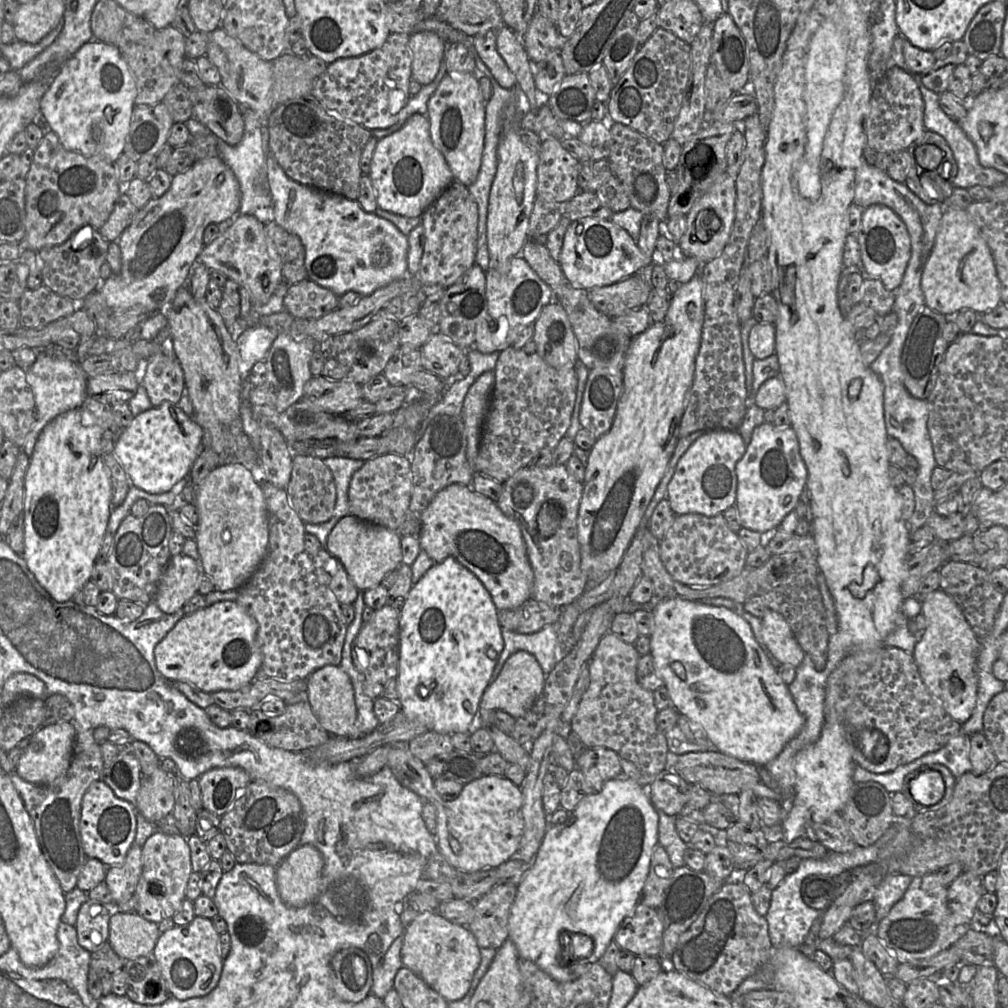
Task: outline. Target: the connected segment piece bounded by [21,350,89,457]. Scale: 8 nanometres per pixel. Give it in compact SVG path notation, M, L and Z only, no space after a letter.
M38 350L36 361L26 370L26 378L33 390L36 402L36 418L21 450L31 457L44 427L58 415L80 408L83 402L89 398L86 392L89 377L77 361L57 358L45 350Z

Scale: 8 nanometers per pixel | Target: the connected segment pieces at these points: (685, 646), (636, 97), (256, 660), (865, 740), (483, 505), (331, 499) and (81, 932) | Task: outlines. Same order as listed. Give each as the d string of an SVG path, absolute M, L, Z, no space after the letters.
M680 598L655 600L650 609L654 617L654 630L649 636L650 655L669 693L671 705L701 726L713 748L721 753L760 767L774 760L801 731L805 718L799 712L788 685L755 639L749 623L726 607Z
M658 27L640 46L628 70L611 90L607 107L612 121L628 126L658 143L666 143L685 97L691 65L691 46L672 32Z
M235 600L216 602L185 615L156 645L155 663L167 681L180 681L214 693L237 691L255 680L262 665L257 643L258 623Z
M882 646L875 650L852 650L842 659L828 677L825 697L825 721L841 724L844 729L846 739L852 749L852 756L855 764L858 764L862 768L873 773L891 772L897 767L908 764L927 753L941 749L953 736L961 732L962 727L962 724L954 720L927 689L919 674L913 654L910 654L900 648L890 646Z
M451 484L440 491L422 512L421 523L419 540L422 551L425 551L435 563L454 557L483 583L499 611L518 608L531 599L534 572L521 529L501 511L494 500L478 494L469 486Z
M307 454L294 455L287 493L293 509L304 523L323 524L332 518L337 500L336 485L332 471L323 459Z
M87 900L79 909L75 924L81 947L92 953L108 942L113 906Z

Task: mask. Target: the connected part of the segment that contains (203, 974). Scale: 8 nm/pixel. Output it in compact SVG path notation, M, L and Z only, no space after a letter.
M195 916L187 925L177 926L159 936L152 954L159 965L170 996L186 1000L210 993L217 985L224 959L219 951L220 934L215 930L212 920Z

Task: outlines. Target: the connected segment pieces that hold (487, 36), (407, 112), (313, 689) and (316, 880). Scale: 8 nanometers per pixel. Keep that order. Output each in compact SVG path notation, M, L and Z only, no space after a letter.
M488 31L483 35L475 36L473 46L498 84L505 89L513 90L518 85L517 79L497 50L496 32L497 31Z
M444 58L434 81L428 85L422 86L419 93L410 97L407 105L400 112L398 121L386 129L370 130L372 132L372 136L380 140L384 137L392 135L393 133L399 131L409 117L415 113L420 113L421 115L428 117L428 101L437 90L444 76L447 74L446 60Z
M327 665L314 671L307 679L307 701L323 728L336 737L351 736L357 720L355 692L349 675L340 666Z
M300 845L276 868L276 886L289 907L302 908L321 892L324 860L312 845Z

